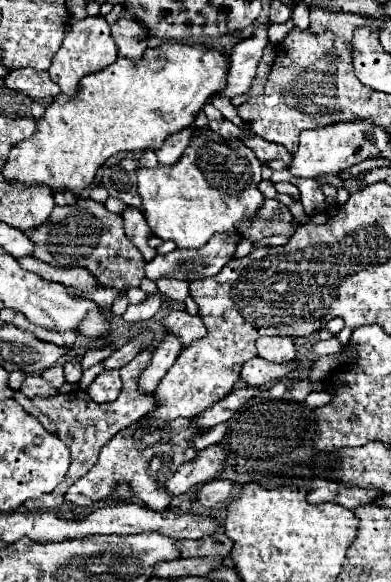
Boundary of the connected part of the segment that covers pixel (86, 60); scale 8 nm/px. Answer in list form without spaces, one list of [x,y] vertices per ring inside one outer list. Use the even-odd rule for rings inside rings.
[[[103,16],[71,20],[65,28],[63,44],[57,50],[57,54],[53,56],[49,74],[51,74],[53,82],[59,84],[63,94],[73,96],[73,92],[77,92],[77,84],[83,76],[97,72],[97,70],[103,70],[109,64],[113,64],[115,60],[117,60],[117,48],[115,48],[115,42],[111,38],[111,28]]]

